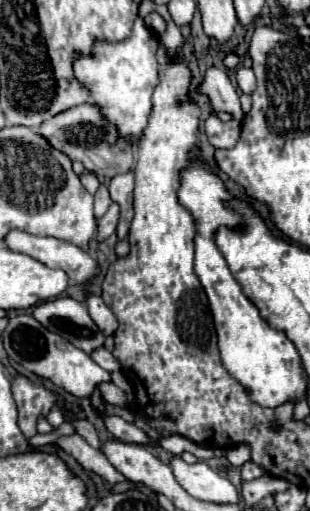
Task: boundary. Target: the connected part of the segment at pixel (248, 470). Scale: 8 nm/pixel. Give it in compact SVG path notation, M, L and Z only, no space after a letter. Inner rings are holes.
M252 460L246 462L240 470L242 470L242 480L244 480L244 482L248 482L248 480L256 480L256 478L260 478L260 476L264 474L264 470L262 470L258 464L252 464Z

